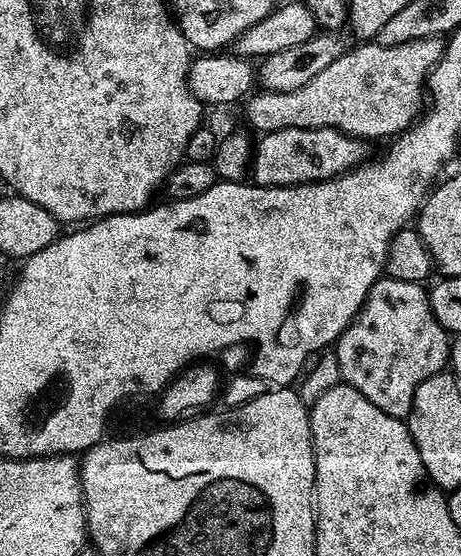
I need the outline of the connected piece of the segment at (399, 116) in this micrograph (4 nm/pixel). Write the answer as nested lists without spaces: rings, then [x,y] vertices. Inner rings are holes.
[[[421,38],[391,46],[382,46],[378,41],[371,40],[355,47],[355,50],[354,47],[347,49],[345,54],[332,60],[332,64],[324,68],[324,72],[308,80],[304,88],[296,88],[296,92],[279,94],[258,92],[247,97],[244,102],[247,124],[262,134],[276,132],[280,128],[332,128],[363,140],[371,140],[370,138],[390,140],[403,130],[410,129],[423,113],[424,91],[428,86],[430,71],[442,58],[443,39]]]

